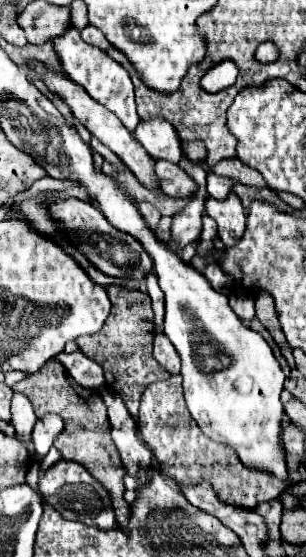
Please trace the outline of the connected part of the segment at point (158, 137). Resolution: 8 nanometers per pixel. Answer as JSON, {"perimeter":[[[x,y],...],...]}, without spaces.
{"perimeter":[[[166,119],[140,121],[134,131],[134,137],[152,159],[166,159],[166,161],[178,163],[182,153],[180,139],[174,127],[166,123]]]}

